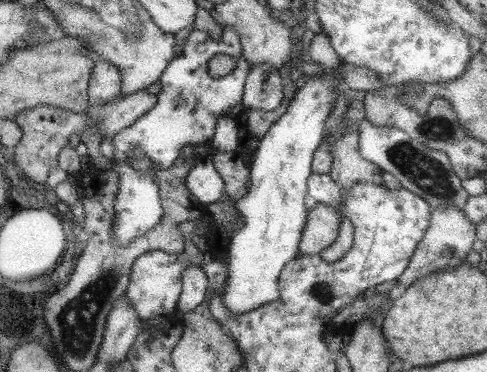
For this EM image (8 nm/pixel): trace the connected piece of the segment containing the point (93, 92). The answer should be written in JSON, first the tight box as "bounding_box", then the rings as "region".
{"bounding_box":[87,59,121,107],"region":[[[99,59],[91,69],[87,87],[90,107],[116,100],[121,93],[121,75],[109,59]]]}

